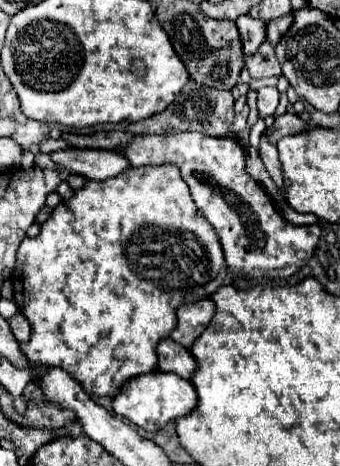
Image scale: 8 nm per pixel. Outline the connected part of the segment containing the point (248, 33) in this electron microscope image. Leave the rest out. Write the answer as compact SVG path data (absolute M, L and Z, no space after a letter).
M239 16L235 20L237 28L239 28L239 38L243 44L243 54L253 54L257 50L257 46L261 46L261 42L265 42L263 38L263 30L265 30L265 22L253 20L251 16Z

